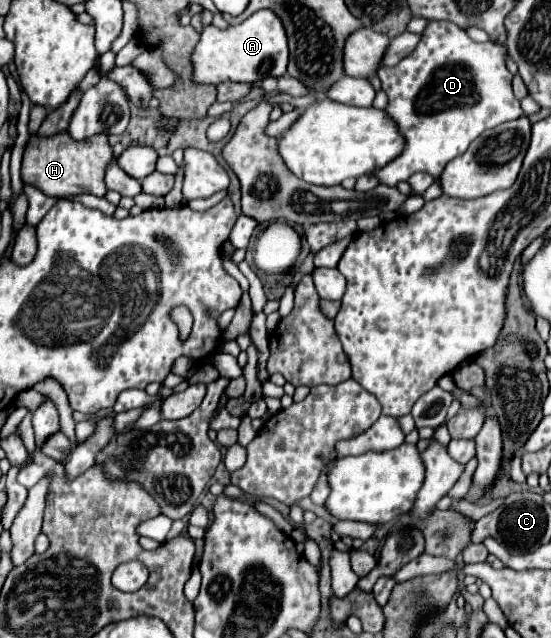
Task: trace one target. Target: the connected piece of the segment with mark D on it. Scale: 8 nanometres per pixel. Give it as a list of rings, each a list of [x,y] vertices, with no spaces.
[[[429,21],[417,49],[407,59],[403,59],[395,67],[381,67],[377,75],[389,97],[387,113],[397,121],[401,133],[407,139],[407,145],[397,159],[393,159],[389,165],[375,171],[379,181],[389,187],[395,187],[397,183],[407,181],[413,173],[419,173],[419,171],[439,179],[445,165],[451,159],[465,153],[477,135],[505,121],[521,117],[523,111],[519,101],[513,97],[513,89],[511,89],[513,75],[509,73],[505,59],[507,59],[505,45],[499,45],[493,41],[475,43],[467,37],[465,29],[449,21]]]

